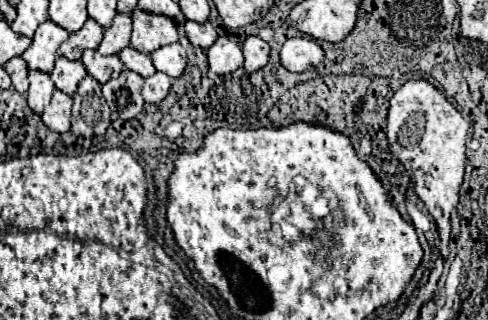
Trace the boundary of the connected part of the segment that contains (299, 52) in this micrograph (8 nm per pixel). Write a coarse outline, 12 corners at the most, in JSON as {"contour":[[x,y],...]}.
{"contour":[[290,38],[280,50],[288,72],[316,68],[324,52],[312,38]]}

